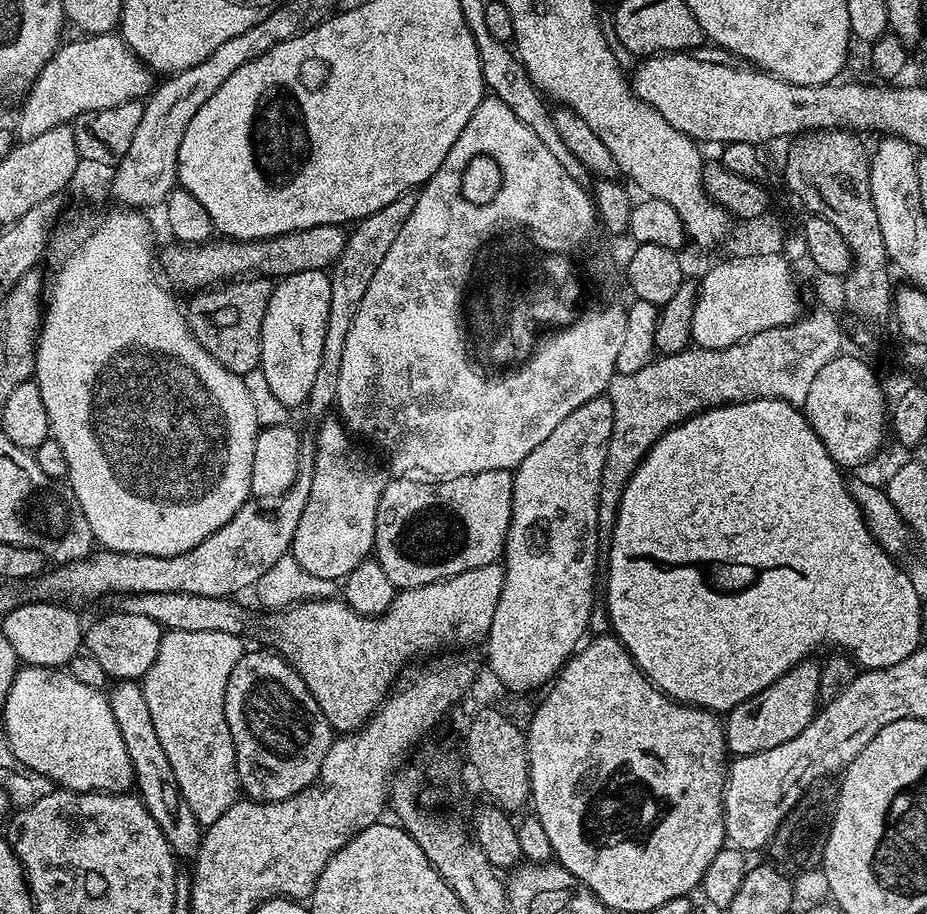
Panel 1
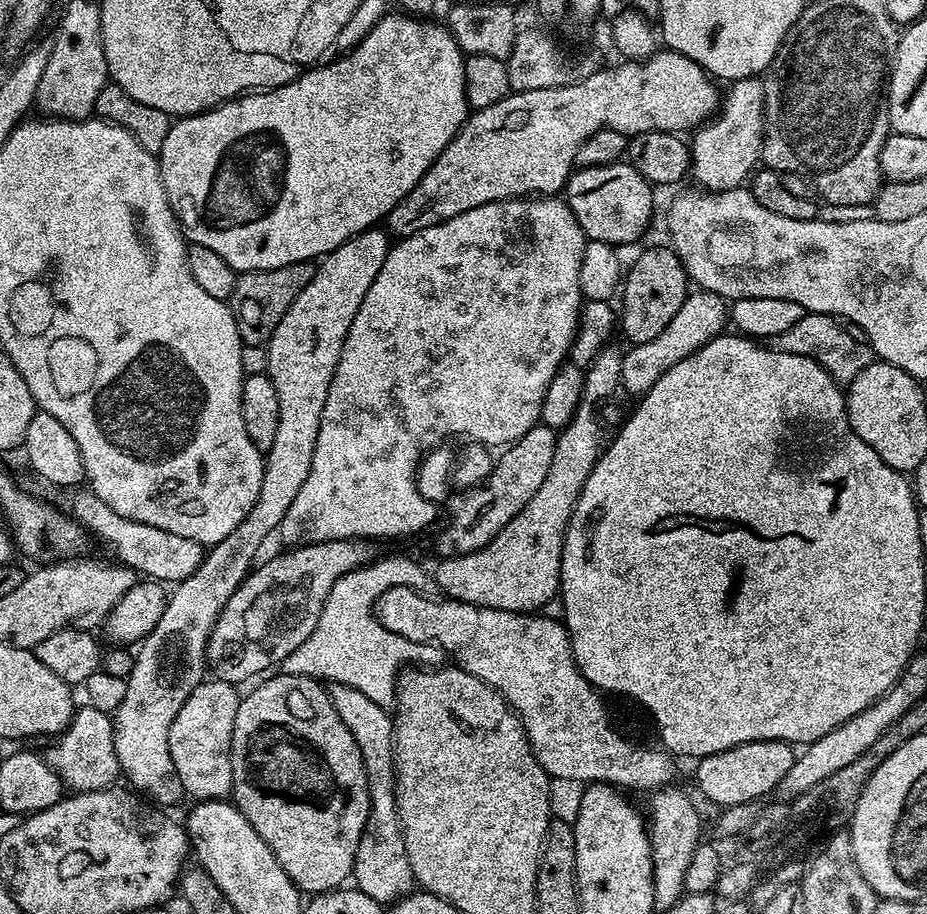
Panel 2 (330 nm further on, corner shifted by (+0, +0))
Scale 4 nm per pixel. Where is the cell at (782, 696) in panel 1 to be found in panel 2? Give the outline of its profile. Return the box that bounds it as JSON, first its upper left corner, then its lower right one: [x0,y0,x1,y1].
[696,740,797,808]

